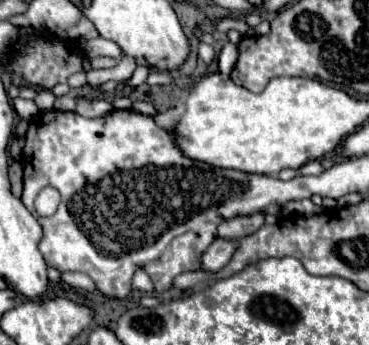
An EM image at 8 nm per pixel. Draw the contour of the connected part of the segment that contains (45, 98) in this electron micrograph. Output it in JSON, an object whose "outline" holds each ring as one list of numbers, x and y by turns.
{"outline":[[41,88,41,90,37,92,37,96,35,96,35,104,37,104,37,108,39,108,41,112,53,110,53,100,55,100,55,96,53,96,53,92,47,90,47,88]]}

